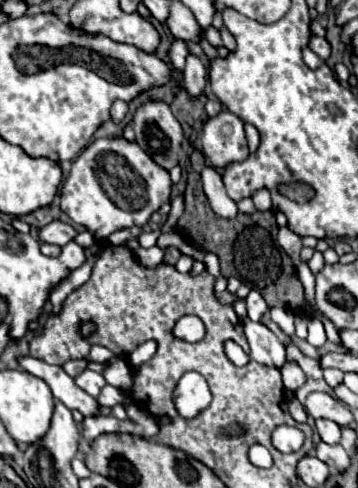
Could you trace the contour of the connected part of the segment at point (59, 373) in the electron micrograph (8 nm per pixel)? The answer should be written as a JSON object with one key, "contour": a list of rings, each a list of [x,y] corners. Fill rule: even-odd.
{"contour":[[[19,356],[17,362],[19,362],[19,368],[23,368],[25,372],[45,380],[47,386],[51,388],[53,396],[57,400],[61,400],[69,410],[79,410],[83,416],[97,414],[97,406],[99,406],[97,400],[91,398],[81,388],[77,388],[73,378],[67,376],[61,366],[47,364],[39,358],[33,358],[33,356]]]}

